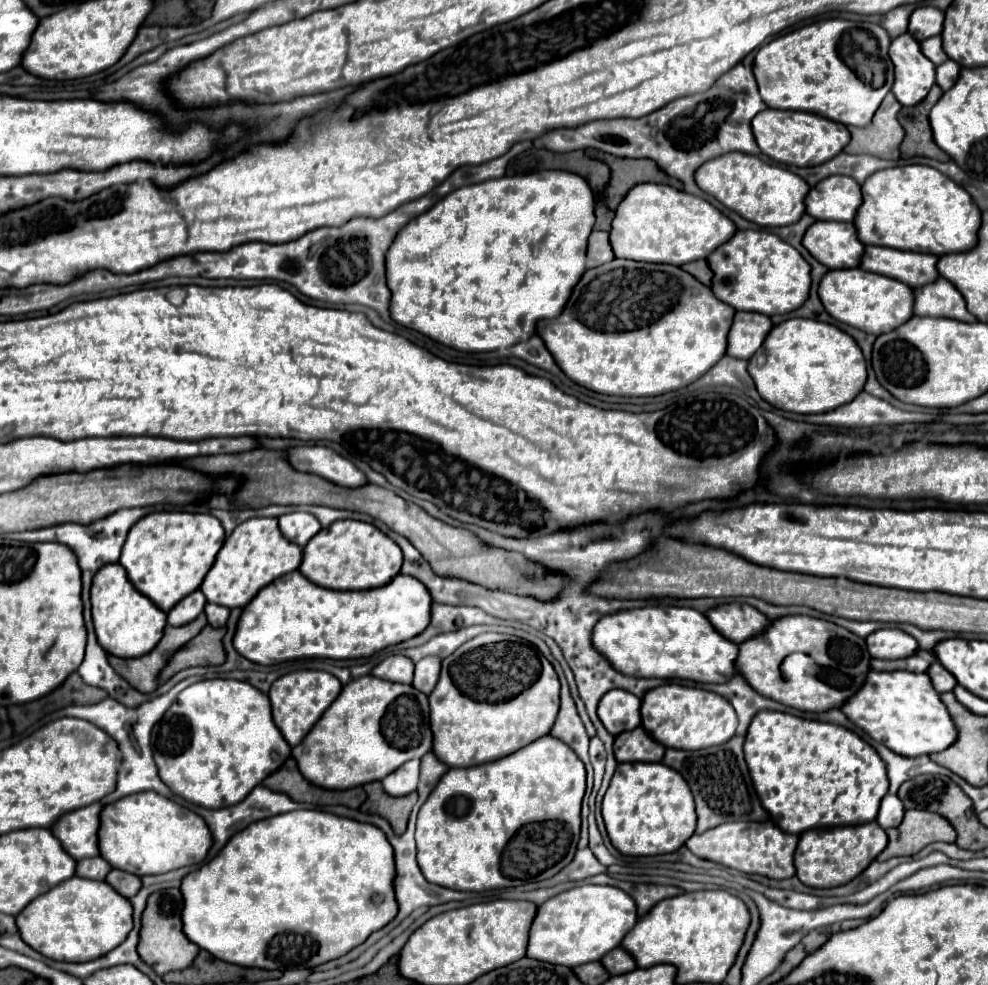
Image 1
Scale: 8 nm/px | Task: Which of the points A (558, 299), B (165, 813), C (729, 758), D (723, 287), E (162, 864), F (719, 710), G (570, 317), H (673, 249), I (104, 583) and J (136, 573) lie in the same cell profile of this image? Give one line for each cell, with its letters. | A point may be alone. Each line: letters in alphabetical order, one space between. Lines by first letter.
A
B E
C
D
F
G
H
I
J

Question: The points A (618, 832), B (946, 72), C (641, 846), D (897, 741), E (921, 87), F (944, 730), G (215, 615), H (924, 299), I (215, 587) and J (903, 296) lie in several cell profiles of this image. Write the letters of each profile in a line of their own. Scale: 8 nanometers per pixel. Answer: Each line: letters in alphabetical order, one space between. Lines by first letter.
A C
B
D F
E
G
H
I
J

